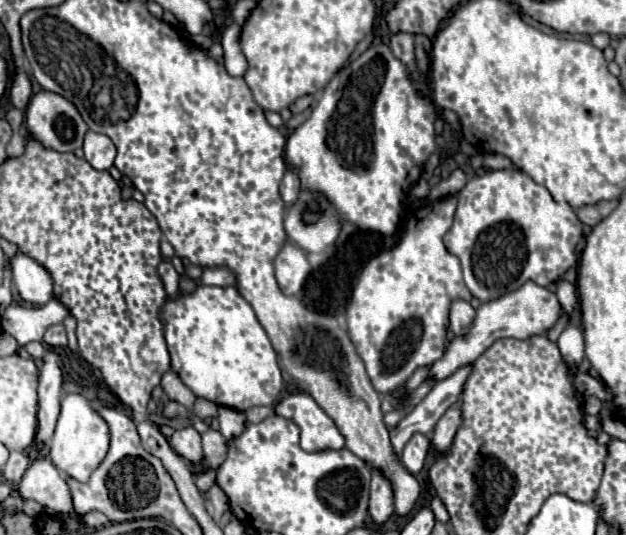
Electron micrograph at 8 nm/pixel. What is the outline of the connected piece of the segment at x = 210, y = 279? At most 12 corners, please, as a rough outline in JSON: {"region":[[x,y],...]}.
{"region":[[205,268],[203,284],[235,286],[229,268]]}

